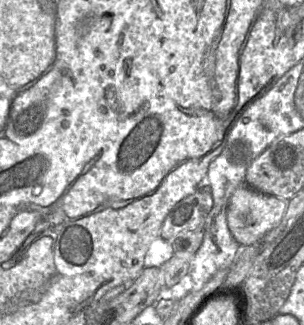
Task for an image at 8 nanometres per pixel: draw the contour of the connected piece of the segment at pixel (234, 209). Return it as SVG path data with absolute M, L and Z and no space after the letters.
M245 184L229 200L227 225L241 246L249 246L281 223L287 207L288 201L262 194Z

